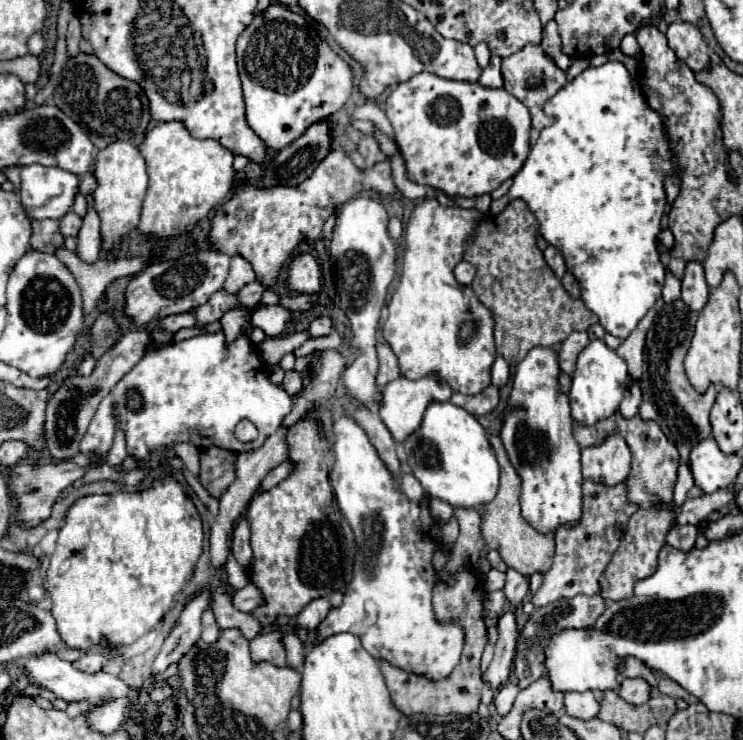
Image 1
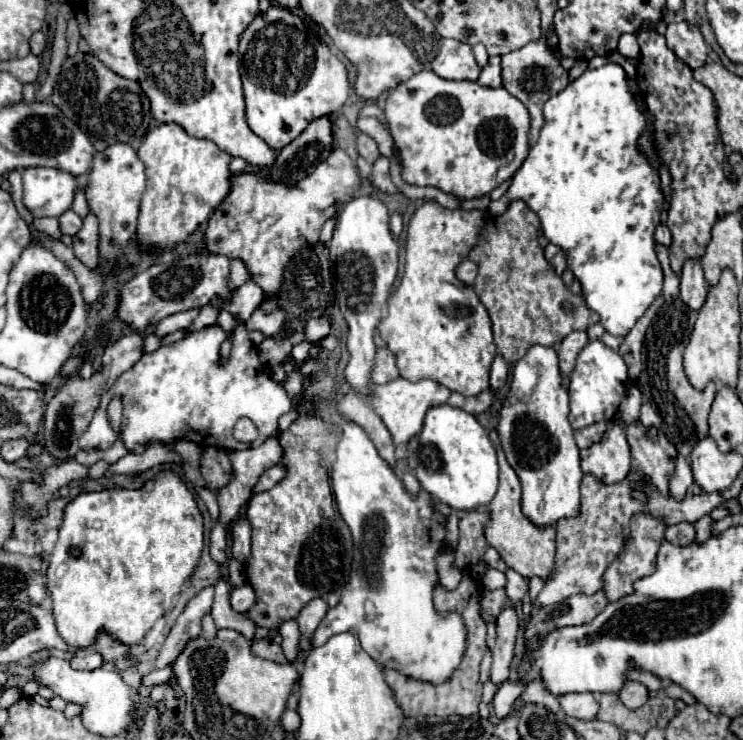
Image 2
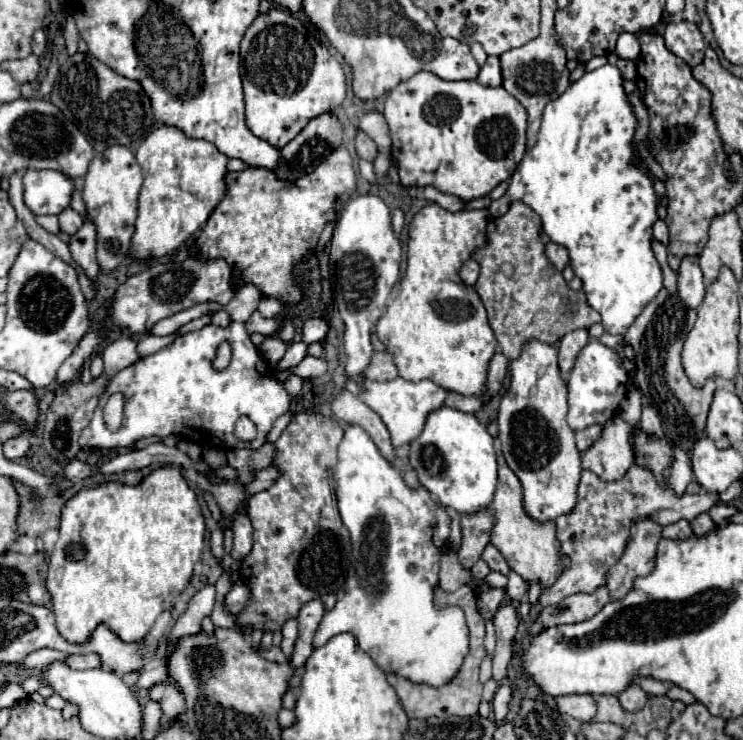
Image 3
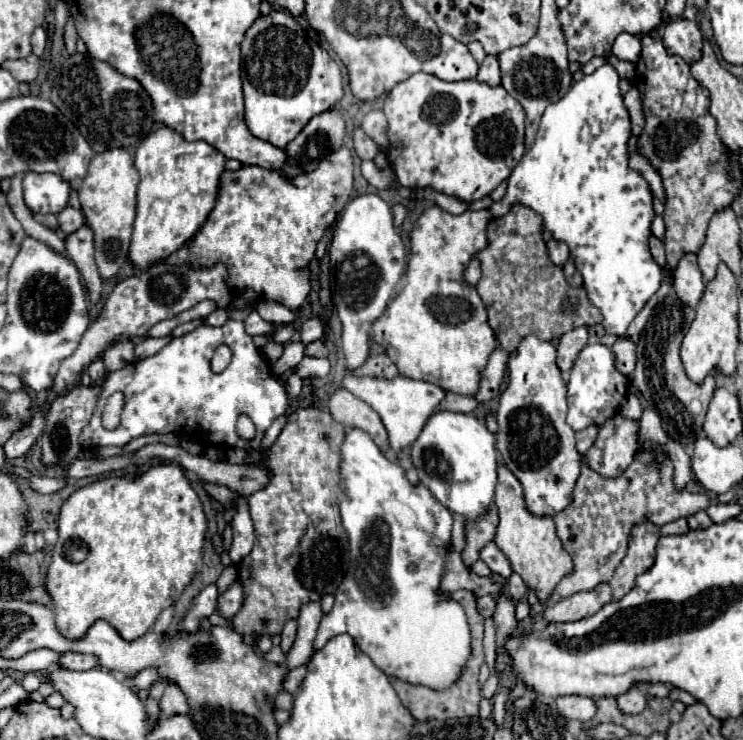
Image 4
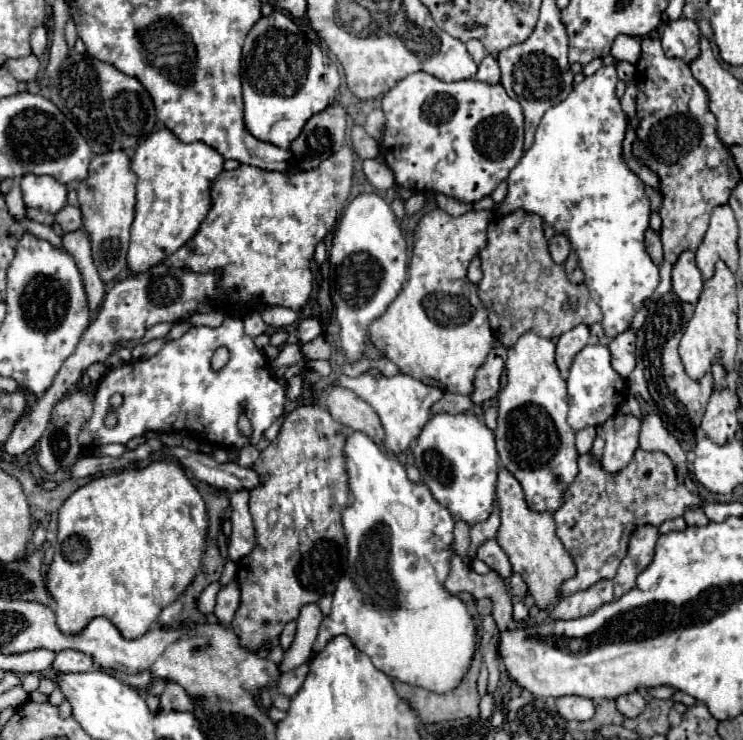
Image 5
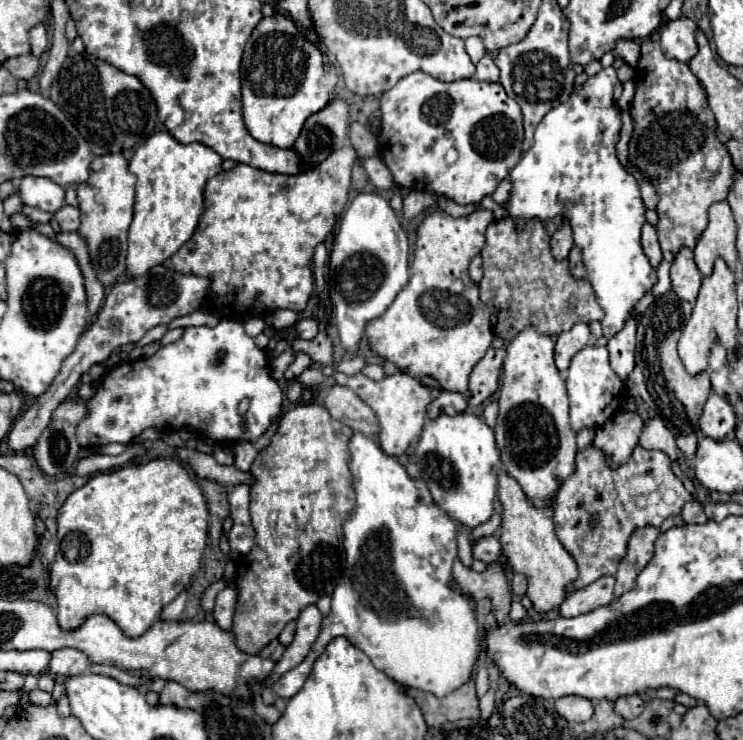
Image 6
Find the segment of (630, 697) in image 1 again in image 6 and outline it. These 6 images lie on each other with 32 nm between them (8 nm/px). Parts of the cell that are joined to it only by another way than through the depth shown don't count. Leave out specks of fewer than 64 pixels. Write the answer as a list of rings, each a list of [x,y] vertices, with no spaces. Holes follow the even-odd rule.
[[[632,694],[632,696],[622,696],[614,702],[614,712],[620,714],[622,718],[626,720],[632,720],[636,718],[644,708],[644,700],[638,696],[638,694]]]

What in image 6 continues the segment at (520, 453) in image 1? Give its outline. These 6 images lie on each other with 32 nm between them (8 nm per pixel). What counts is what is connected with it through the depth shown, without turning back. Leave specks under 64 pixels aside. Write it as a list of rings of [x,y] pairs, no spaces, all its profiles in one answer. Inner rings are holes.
[[[526,326],[516,334],[516,338],[512,338],[512,342],[506,344],[498,404],[500,414],[494,432],[496,444],[502,452],[504,470],[522,486],[536,506],[544,506],[560,484],[574,472],[574,456],[578,448],[576,434],[568,424],[566,384],[554,366],[554,340],[540,334],[534,326]]]

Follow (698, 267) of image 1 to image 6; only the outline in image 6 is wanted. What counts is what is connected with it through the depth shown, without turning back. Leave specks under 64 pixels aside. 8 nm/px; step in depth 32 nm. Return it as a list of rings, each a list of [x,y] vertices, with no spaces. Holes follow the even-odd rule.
[[[680,248],[680,252],[676,254],[676,258],[670,266],[670,278],[672,278],[672,290],[682,300],[688,300],[688,302],[696,300],[702,274],[700,274],[700,270],[696,270],[692,250]]]

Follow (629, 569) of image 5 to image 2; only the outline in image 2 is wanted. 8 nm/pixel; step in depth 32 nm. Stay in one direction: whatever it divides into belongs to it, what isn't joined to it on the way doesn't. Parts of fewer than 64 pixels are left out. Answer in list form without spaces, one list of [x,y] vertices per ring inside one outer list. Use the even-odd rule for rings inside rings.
[[[636,514],[630,520],[630,536],[626,538],[624,550],[616,558],[616,562],[608,566],[608,570],[604,574],[604,592],[606,592],[610,602],[632,594],[634,580],[644,578],[644,576],[654,572],[654,568],[656,568],[656,552],[658,552],[658,546],[662,542],[662,538],[664,538],[664,530],[666,530],[666,524],[662,524],[660,520],[656,520],[656,518],[648,516],[648,514]]]

